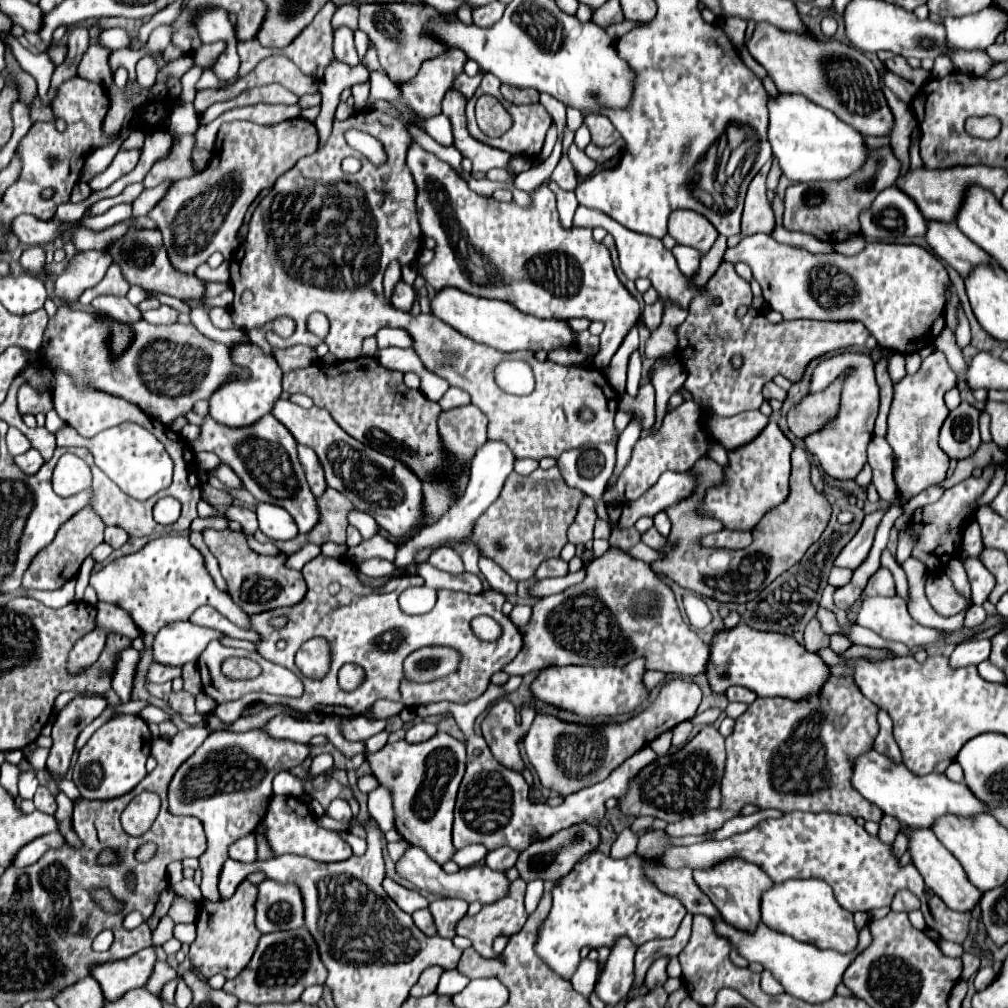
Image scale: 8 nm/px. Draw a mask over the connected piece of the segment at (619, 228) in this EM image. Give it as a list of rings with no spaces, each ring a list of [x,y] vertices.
[[[577,207],[575,211],[575,217],[573,217],[573,225],[581,225],[581,227],[603,227],[607,233],[611,233],[615,237],[615,245],[617,245],[617,251],[619,251],[619,263],[621,263],[621,271],[627,279],[635,281],[639,277],[647,277],[653,287],[657,289],[659,293],[659,301],[653,303],[653,305],[647,305],[645,311],[643,311],[643,321],[647,323],[649,329],[655,329],[659,327],[661,323],[661,317],[663,317],[663,311],[665,311],[665,301],[671,301],[675,303],[677,307],[681,309],[687,309],[693,301],[693,297],[697,295],[703,295],[705,293],[705,287],[695,287],[691,283],[689,277],[685,277],[681,273],[681,269],[677,267],[677,261],[673,257],[671,251],[667,251],[661,243],[661,239],[655,239],[655,237],[649,237],[649,235],[643,235],[643,233],[633,233],[629,229],[625,229],[623,225],[619,225],[617,221],[613,221],[611,217],[607,217],[605,213],[601,211],[595,211],[595,209],[587,209],[587,207]]]

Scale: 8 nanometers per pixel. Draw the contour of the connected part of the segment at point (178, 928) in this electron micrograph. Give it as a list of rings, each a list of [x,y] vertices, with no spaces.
[[[178,924],[174,927],[173,935],[181,943],[191,944],[196,937],[196,925],[191,924]]]

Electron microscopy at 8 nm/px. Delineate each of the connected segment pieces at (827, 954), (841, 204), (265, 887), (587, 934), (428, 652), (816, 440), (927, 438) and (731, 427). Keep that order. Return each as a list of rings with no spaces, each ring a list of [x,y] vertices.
[[[713,919],[713,921],[715,921],[715,931],[721,937],[727,937],[747,961],[761,963],[765,969],[769,969],[773,973],[773,977],[785,987],[785,991],[789,995],[803,999],[807,1003],[823,1003],[823,1001],[829,1001],[831,997],[835,997],[837,985],[841,983],[845,969],[849,967],[853,957],[857,957],[857,953],[863,951],[863,945],[859,945],[857,951],[843,955],[837,951],[817,949],[815,945],[797,941],[789,935],[781,935],[763,923],[757,927],[755,933],[743,933],[743,931],[731,927],[729,923],[725,923],[723,919]]]
[[[881,147],[877,151],[871,149],[869,161],[865,167],[851,175],[845,181],[813,181],[813,183],[797,183],[791,185],[785,193],[785,217],[783,225],[789,231],[811,233],[825,243],[841,243],[861,233],[859,215],[869,209],[873,199],[887,187],[891,187],[899,177],[899,161],[895,159],[891,147]]]
[[[265,879],[257,885],[257,929],[261,933],[297,929],[303,925],[303,901],[295,885]]]
[[[599,851],[579,861],[571,873],[555,881],[551,891],[551,911],[539,927],[535,953],[543,963],[565,979],[571,979],[579,967],[579,951],[583,947],[613,947],[617,937],[629,937],[635,945],[651,939],[673,937],[687,909],[679,909],[679,901],[661,893],[657,885],[645,881],[641,873],[641,857],[637,853],[625,859],[611,859]]]
[[[421,647],[403,663],[405,679],[415,683],[427,683],[429,675],[449,675],[449,669],[457,669],[457,663],[461,663],[461,655],[453,647]]]
[[[847,351],[835,357],[823,359],[811,375],[809,393],[817,393],[827,389],[835,379],[843,377],[841,389],[841,405],[833,419],[829,419],[821,431],[809,433],[803,443],[809,453],[813,453],[821,465],[821,469],[835,479],[855,479],[861,467],[867,463],[867,443],[873,437],[873,425],[879,409],[879,385],[875,381],[873,359],[863,351]]]
[[[933,351],[927,359],[923,359],[921,369],[915,375],[907,375],[895,385],[893,405],[889,411],[889,429],[887,443],[895,453],[895,469],[893,481],[899,493],[901,503],[907,503],[911,497],[919,495],[929,485],[941,483],[949,469],[949,455],[939,447],[939,431],[949,415],[949,409],[943,401],[945,393],[957,385],[957,377],[947,365],[943,351]]]
[[[745,411],[741,415],[729,417],[729,419],[721,419],[713,413],[703,413],[703,415],[705,415],[707,431],[719,443],[723,443],[727,451],[731,451],[739,445],[745,445],[747,441],[757,437],[769,421],[761,411]]]

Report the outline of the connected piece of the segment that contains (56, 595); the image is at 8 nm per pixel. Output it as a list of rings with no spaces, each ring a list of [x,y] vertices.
[[[71,579],[55,591],[37,591],[34,589],[27,589],[26,591],[28,597],[37,599],[48,607],[58,609],[75,601],[75,586],[76,579]]]

